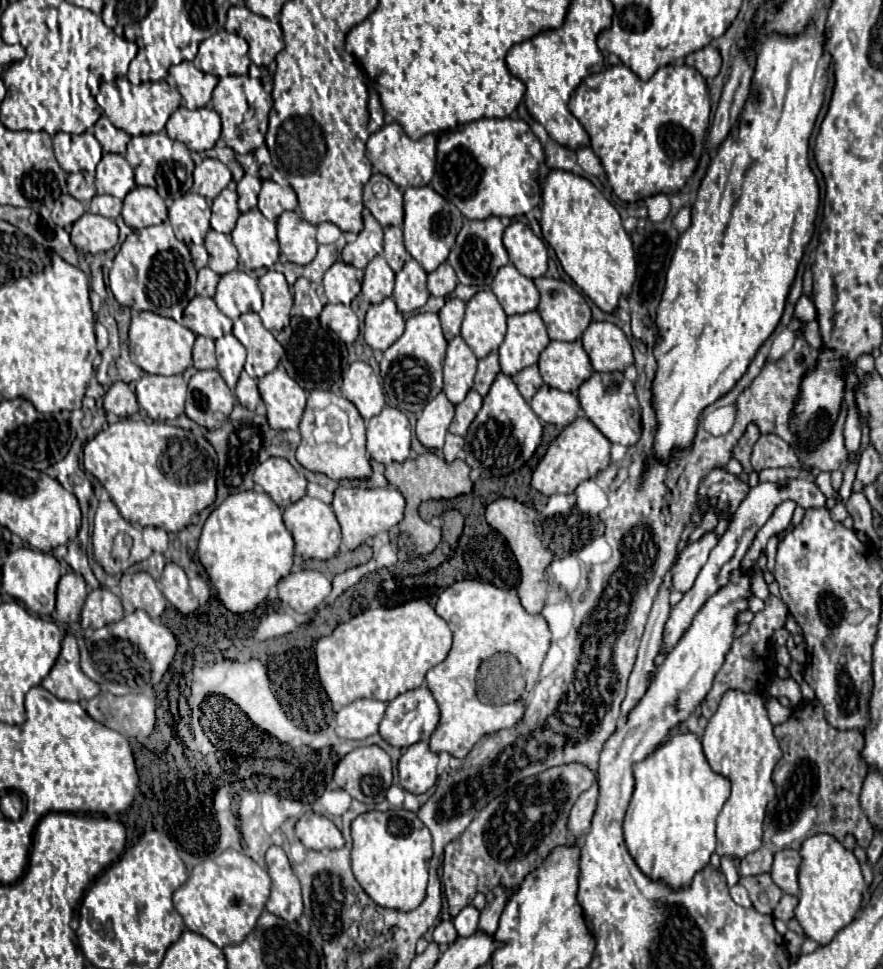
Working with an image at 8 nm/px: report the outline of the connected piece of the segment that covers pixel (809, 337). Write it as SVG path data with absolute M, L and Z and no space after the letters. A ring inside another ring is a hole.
M808 322L808 324L804 326L804 338L806 338L806 342L808 342L814 350L818 350L818 348L822 346L822 340L820 340L820 336L818 336L818 324L816 324L816 322Z

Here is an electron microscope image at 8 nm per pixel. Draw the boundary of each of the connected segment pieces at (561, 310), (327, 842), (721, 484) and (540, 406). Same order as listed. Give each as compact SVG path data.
M540 276L534 280L540 292L538 314L542 316L550 340L580 340L592 322L590 306L584 296L564 280Z
M306 812L296 822L296 836L308 850L324 850L324 848L342 848L344 838L334 822L316 812Z
M716 468L700 484L698 496L708 496L708 498L716 496L718 498L716 514L722 510L728 510L728 514L732 516L734 508L738 508L738 504L746 498L748 490L750 490L750 486L746 482L740 482L738 476L728 474L724 468Z
M542 384L536 390L534 398L530 400L530 406L542 422L562 428L576 418L580 402L578 402L578 396L572 392L562 392Z

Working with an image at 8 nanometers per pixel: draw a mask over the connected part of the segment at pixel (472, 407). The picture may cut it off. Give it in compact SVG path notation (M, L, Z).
M470 390L468 396L460 404L456 404L456 414L454 414L452 424L450 424L448 430L452 434L464 436L466 430L468 430L468 426L472 424L474 416L478 414L480 408L482 408L482 396L478 392L474 392L474 390Z

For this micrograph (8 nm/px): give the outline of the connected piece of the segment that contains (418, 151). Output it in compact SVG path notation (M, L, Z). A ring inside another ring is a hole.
M392 122L374 132L366 142L366 156L372 162L374 170L388 176L398 188L408 186L428 186L434 176L436 166L436 136L426 134L420 140L410 140L400 124Z

